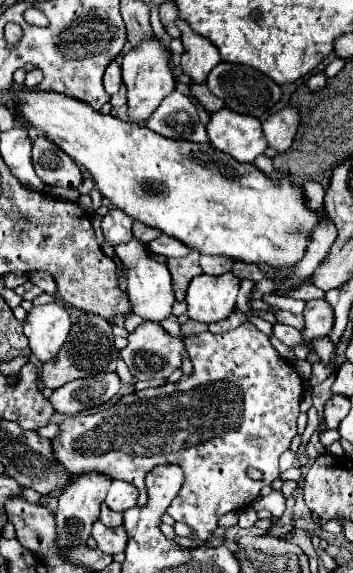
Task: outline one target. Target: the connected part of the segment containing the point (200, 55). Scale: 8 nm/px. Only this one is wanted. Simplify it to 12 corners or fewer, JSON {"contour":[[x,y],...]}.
{"contour":[[177,18],[185,52],[181,70],[205,84],[221,62],[219,50]]}

